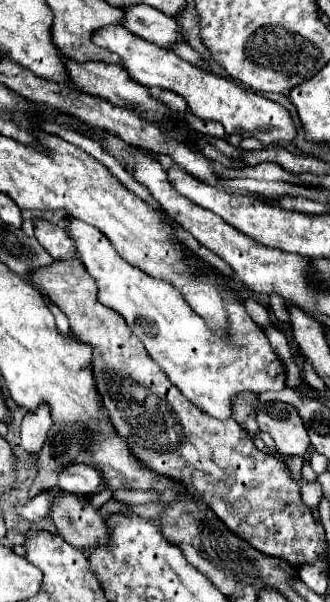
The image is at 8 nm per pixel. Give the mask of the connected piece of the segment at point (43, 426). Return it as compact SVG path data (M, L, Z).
M41 406L37 408L37 412L27 414L21 424L21 446L29 454L37 454L47 438L49 428L51 428L51 418L47 406Z

